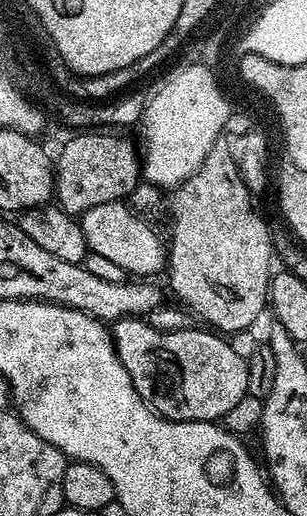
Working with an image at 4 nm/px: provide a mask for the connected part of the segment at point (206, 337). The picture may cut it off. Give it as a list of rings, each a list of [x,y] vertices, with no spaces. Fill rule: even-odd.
[[[145,317],[140,318],[120,318],[112,326],[112,337],[114,340],[114,350],[120,356],[120,362],[124,364],[124,368],[128,368],[128,376],[132,376],[132,384],[136,388],[136,392],[141,398],[153,399],[153,394],[158,390],[158,377],[163,374],[166,377],[166,395],[162,398],[162,406],[160,405],[160,413],[164,418],[170,418],[174,422],[218,422],[225,419],[226,414],[240,403],[247,395],[248,388],[248,368],[246,367],[246,359],[241,358],[233,351],[231,343],[227,341],[221,333],[211,332],[206,328],[198,328],[202,330],[162,330],[158,331],[156,327],[149,326]]]

